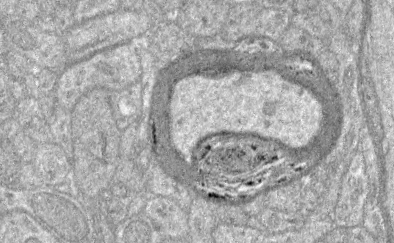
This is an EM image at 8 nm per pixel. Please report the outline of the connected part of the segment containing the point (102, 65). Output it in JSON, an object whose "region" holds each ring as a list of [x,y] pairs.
{"region":[[[120,42],[115,46],[98,51],[75,63],[69,63],[59,71],[53,95],[57,105],[72,111],[77,101],[94,88],[108,91],[122,90],[140,81],[141,63],[137,43]]]}

